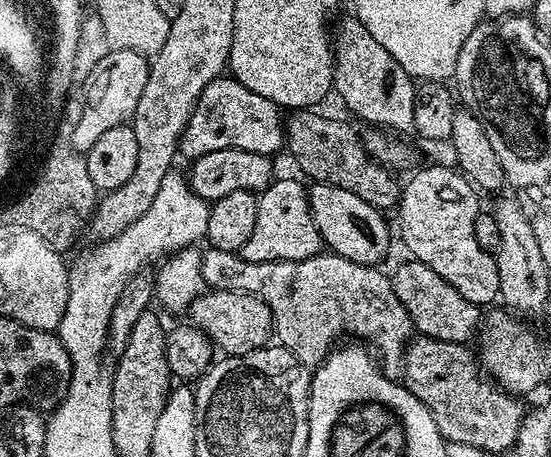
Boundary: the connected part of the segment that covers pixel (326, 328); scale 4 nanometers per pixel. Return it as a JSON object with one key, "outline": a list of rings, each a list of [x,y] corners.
{"outline":[[[215,247],[203,250],[201,256],[203,284],[219,291],[247,291],[249,295],[257,295],[259,299],[264,300],[274,319],[273,334],[277,342],[289,349],[306,367],[314,369],[325,363],[326,356],[339,342],[337,339],[341,335],[355,335],[358,338],[355,340],[365,341],[379,356],[382,354],[386,358],[390,367],[397,368],[403,362],[404,352],[412,335],[412,324],[404,305],[400,305],[396,297],[391,276],[381,275],[377,266],[365,267],[333,253],[313,255],[311,259],[304,261],[283,263],[248,261],[242,258],[241,254],[221,251]]]}

